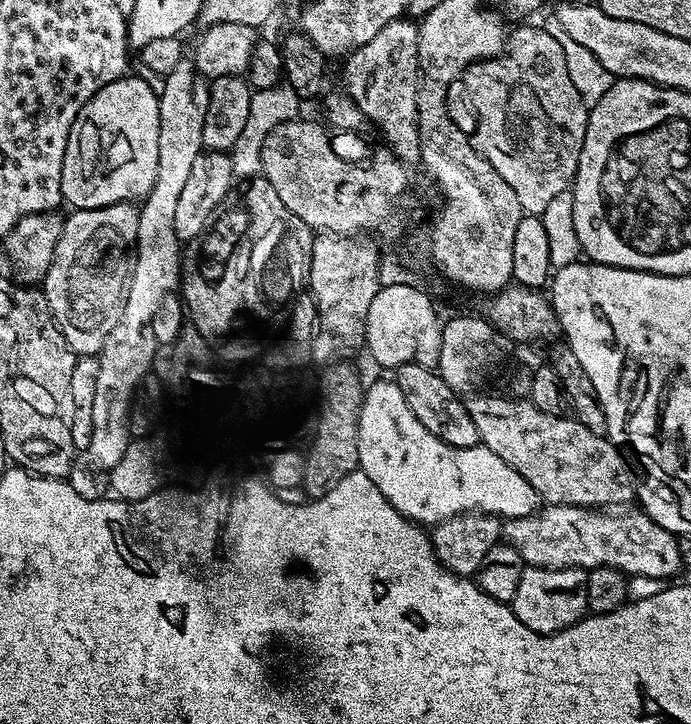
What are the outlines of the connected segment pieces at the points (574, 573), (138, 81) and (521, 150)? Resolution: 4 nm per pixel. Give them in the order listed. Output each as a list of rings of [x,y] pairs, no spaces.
[[[525,567],[518,594],[510,602],[512,613],[539,636],[563,632],[572,624],[584,619],[588,609],[588,572],[583,568],[534,568]]]
[[[125,74],[119,80],[102,86],[82,106],[66,142],[66,154],[60,174],[60,195],[72,203],[73,209],[101,208],[111,204],[143,201],[154,186],[158,174],[158,126],[160,125],[160,98],[140,76]]]
[[[547,27],[540,28],[520,28],[511,33],[508,37],[507,45],[503,52],[495,58],[485,58],[477,63],[468,65],[462,73],[464,88],[468,91],[468,96],[472,99],[472,108],[476,111],[476,133],[471,133],[472,145],[477,152],[483,154],[486,162],[502,174],[502,178],[514,190],[518,198],[521,209],[527,215],[543,217],[546,206],[550,206],[553,198],[558,198],[558,194],[569,191],[576,179],[576,167],[580,161],[580,150],[584,145],[584,134],[588,129],[589,105],[580,97],[578,90],[574,90],[574,82],[570,82],[570,74],[566,70],[566,54],[562,54],[562,46],[558,46],[558,38],[554,38],[548,33]]]

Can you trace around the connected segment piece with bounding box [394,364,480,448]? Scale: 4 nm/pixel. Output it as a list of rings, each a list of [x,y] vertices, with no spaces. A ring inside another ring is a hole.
[[[401,364],[395,369],[395,387],[400,389],[404,401],[410,406],[414,418],[430,430],[442,442],[455,448],[465,448],[480,443],[478,426],[474,426],[474,418],[470,418],[467,403],[440,377],[439,371],[416,364]]]

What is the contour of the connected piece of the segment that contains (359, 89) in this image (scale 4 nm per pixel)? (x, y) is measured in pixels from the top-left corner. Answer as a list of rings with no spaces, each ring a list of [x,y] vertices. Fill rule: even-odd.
[[[401,18],[390,22],[386,26],[382,26],[382,30],[378,34],[374,34],[374,38],[370,38],[370,42],[366,42],[362,47],[355,48],[352,52],[349,52],[346,59],[343,61],[344,64],[344,84],[343,87],[346,89],[349,98],[353,100],[358,106],[358,110],[362,110],[365,121],[369,125],[373,124],[382,135],[388,140],[412,140],[412,142],[419,141],[420,129],[418,128],[418,90],[420,89],[420,82],[422,79],[422,73],[420,70],[420,55],[418,54],[418,38],[420,37],[420,29],[411,19]]]

